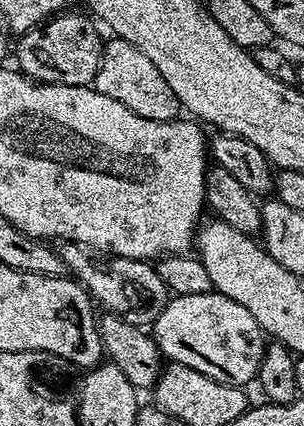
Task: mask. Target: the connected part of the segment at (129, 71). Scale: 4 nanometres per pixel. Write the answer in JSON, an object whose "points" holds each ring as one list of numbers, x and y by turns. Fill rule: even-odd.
{"points":[[109,37,103,43,100,52,100,63,94,72,94,88,102,92,102,96,110,96,110,100,118,100,118,104,126,104,130,112,138,116,146,116,146,120,162,120,170,122,179,119,182,107,178,96,166,84,162,72,154,68,154,63,146,57,146,52,139,50,130,40],[96,78,96,82,95,82]]}

